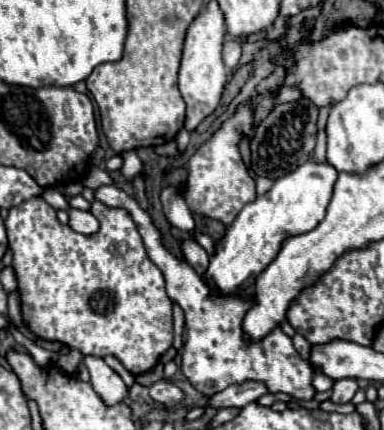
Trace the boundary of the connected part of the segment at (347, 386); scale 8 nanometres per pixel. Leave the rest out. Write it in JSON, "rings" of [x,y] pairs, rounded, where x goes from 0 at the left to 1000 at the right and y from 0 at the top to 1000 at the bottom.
{"rings":[[[883,881],[867,891],[867,919],[862,933],[867,937],[909,937],[930,909],[930,886],[924,881]]]}

